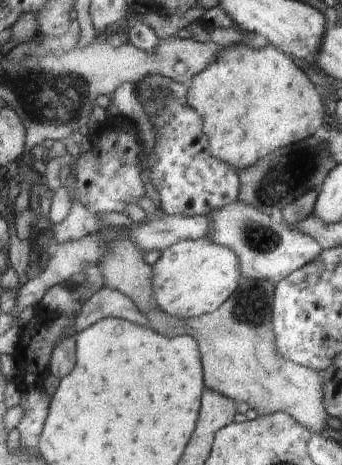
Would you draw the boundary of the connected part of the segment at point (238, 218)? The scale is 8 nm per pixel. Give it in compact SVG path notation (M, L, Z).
M239 198L211 211L207 218L210 227L206 237L236 253L243 279L266 280L276 285L293 271L312 263L323 250L314 237L292 229L279 217L270 217Z

